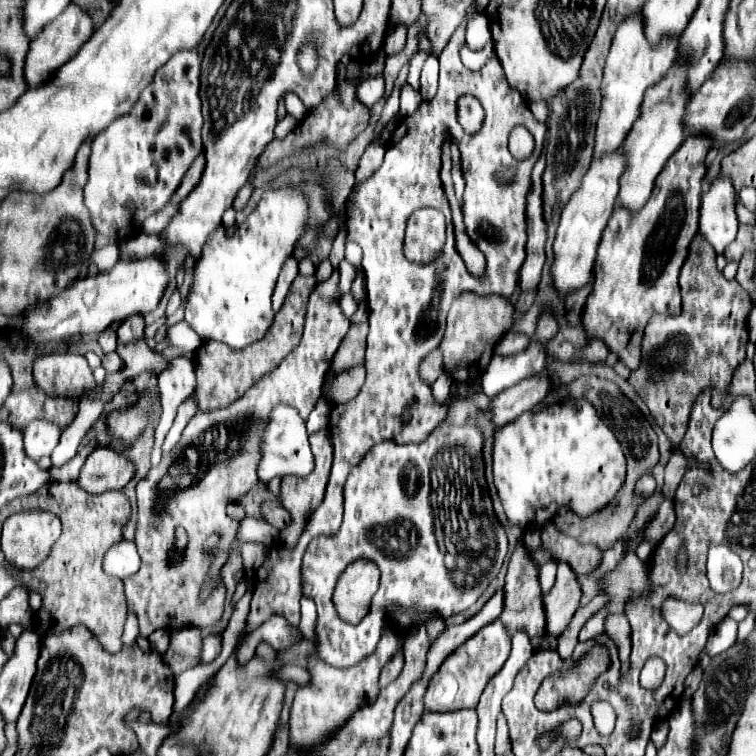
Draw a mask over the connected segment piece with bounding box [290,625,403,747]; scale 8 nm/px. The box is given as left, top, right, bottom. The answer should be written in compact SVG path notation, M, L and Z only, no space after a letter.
M384 627L382 639L376 647L376 651L368 657L364 657L356 667L328 667L316 653L308 655L308 673L310 673L310 683L298 687L292 711L290 711L290 745L292 747L316 747L320 739L328 739L328 731L336 731L348 715L354 715L362 705L370 707L380 693L378 687L378 675L386 661L401 647L403 638L392 629Z

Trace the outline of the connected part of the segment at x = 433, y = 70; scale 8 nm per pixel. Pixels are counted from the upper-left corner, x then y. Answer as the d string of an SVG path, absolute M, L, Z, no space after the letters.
M428 57L422 69L422 77L420 77L420 93L424 99L432 99L436 95L436 87L438 87L438 59L436 57Z

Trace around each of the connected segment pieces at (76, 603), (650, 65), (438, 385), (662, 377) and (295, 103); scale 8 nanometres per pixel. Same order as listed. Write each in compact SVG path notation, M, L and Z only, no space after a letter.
M50 481L38 493L16 498L8 504L12 504L12 514L36 506L56 513L62 521L62 535L54 543L48 559L34 571L22 571L22 585L42 595L42 607L34 617L40 639L74 625L86 625L108 651L120 651L120 635L128 609L122 583L106 577L102 561L108 547L120 539L122 527L130 517L126 495L122 491L92 495L76 483Z
M630 15L626 17L620 27L614 33L614 41L606 59L604 67L604 79L602 79L602 103L600 103L600 117L596 123L596 135L594 135L594 159L600 159L604 153L616 151L626 135L636 117L640 115L640 103L644 97L644 91L668 73L668 67L672 67L674 57L676 57L676 47L678 47L678 37L664 39L660 45L652 47L642 33L642 15Z
M442 373L442 375L430 385L432 397L434 397L436 403L440 403L440 401L444 401L444 399L450 397L450 385L452 385L452 383L454 383L454 381L452 381L446 373Z
M696 235L690 243L690 253L680 271L680 289L682 313L668 321L664 319L664 325L648 323L642 339L640 365L628 379L674 447L682 443L692 405L704 389L710 389L716 407L726 401L734 371L746 359L746 319L752 309L750 295L740 283L736 279L728 281L716 269L716 253L702 235Z
M288 93L288 95L284 97L284 101L286 101L286 109L288 109L290 115L294 115L298 121L304 119L304 115L306 115L306 107L304 107L304 103L298 99L298 95Z

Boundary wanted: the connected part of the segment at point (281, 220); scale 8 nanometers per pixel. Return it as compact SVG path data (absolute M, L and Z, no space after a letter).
M276 189L262 195L258 207L250 213L244 225L240 225L232 235L227 237L227 228L224 224L216 227L202 249L200 259L192 269L192 285L186 297L186 323L200 335L200 339L208 341L222 341L234 349L242 349L258 339L264 337L268 327L272 325L274 311L272 311L272 291L280 273L284 259L292 253L296 241L302 235L306 223L306 199L294 189Z

